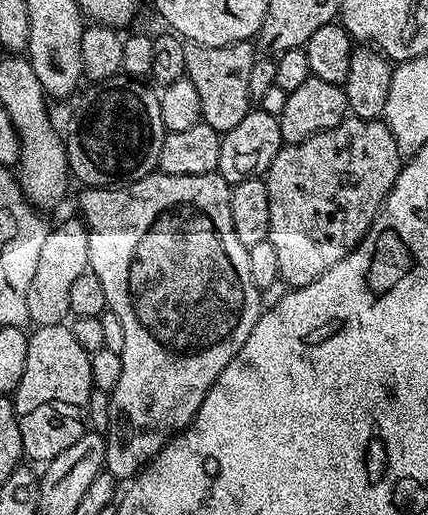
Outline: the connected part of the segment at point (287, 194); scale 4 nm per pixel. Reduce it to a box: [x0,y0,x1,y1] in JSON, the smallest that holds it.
[263,115,403,289]

